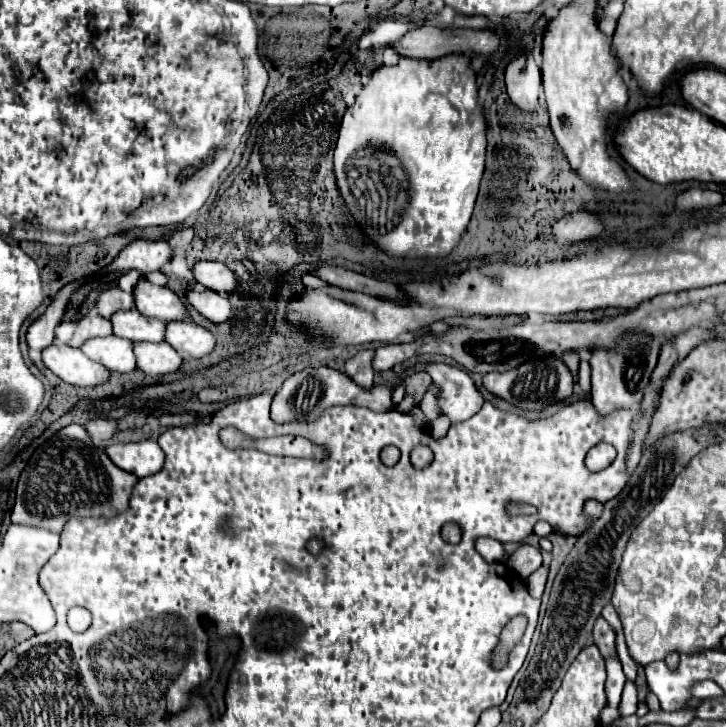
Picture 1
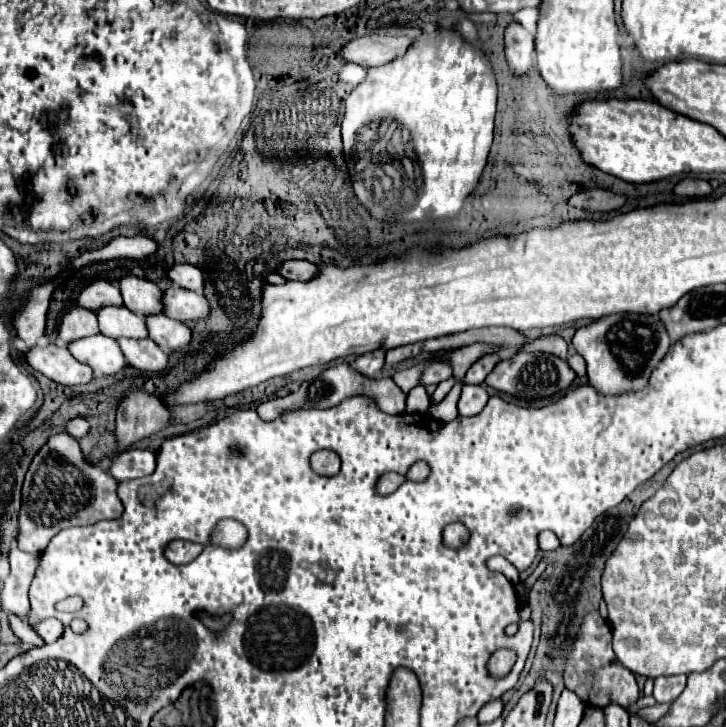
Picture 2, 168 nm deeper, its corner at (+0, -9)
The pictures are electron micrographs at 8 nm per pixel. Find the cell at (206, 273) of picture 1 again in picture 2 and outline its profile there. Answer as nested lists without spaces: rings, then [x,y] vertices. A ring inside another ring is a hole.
[[[172,265],[166,275],[178,287],[184,287],[196,293],[204,291],[204,273],[196,265]]]

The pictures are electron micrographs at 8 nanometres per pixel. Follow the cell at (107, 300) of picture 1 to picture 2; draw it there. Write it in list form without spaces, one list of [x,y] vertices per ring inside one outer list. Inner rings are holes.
[[[94,279],[90,285],[86,285],[78,295],[76,295],[76,303],[80,307],[88,307],[92,311],[96,311],[98,307],[106,307],[106,305],[122,305],[122,295],[120,289],[108,281],[108,279]]]

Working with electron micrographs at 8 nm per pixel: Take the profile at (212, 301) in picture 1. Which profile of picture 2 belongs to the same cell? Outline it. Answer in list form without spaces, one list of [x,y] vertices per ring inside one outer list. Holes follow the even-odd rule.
[[[176,285],[168,287],[162,293],[162,307],[164,307],[164,315],[176,321],[196,321],[210,313],[210,307],[204,295],[198,295],[194,291],[188,291]]]

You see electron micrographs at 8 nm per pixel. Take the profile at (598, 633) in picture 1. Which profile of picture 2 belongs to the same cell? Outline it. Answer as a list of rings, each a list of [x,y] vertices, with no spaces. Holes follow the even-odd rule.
[[[590,611],[572,645],[572,651],[566,657],[566,665],[564,665],[564,685],[566,689],[574,691],[582,701],[584,701],[584,689],[612,689],[610,691],[610,701],[626,707],[630,703],[634,703],[638,699],[638,685],[636,685],[636,677],[630,669],[626,669],[614,655],[612,651],[612,629],[610,623],[606,619],[600,617],[598,611]]]

